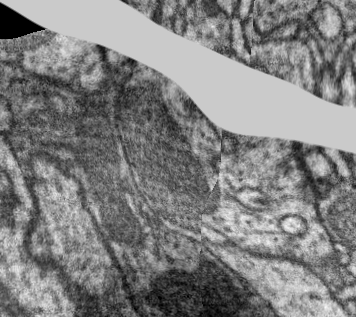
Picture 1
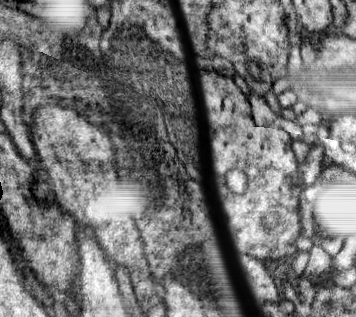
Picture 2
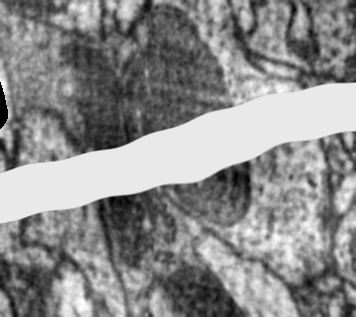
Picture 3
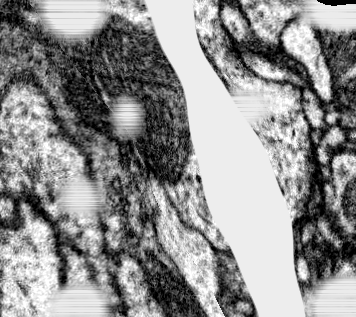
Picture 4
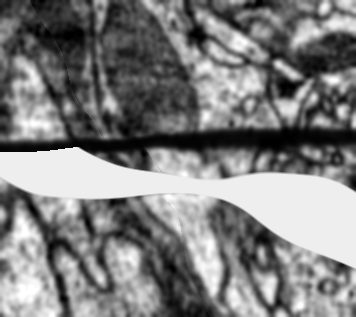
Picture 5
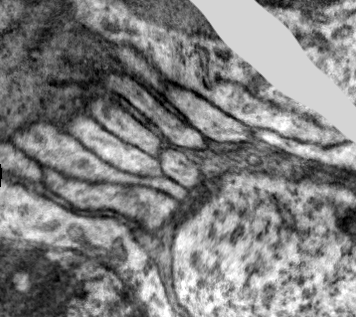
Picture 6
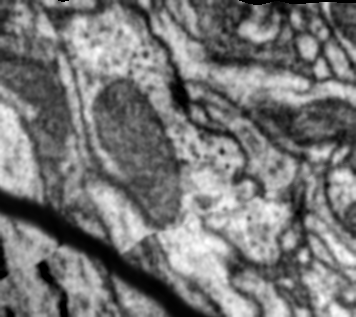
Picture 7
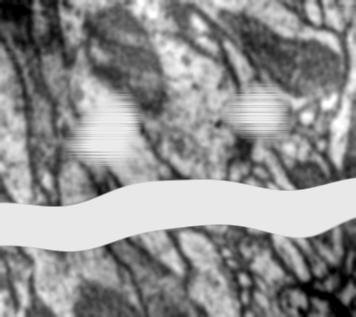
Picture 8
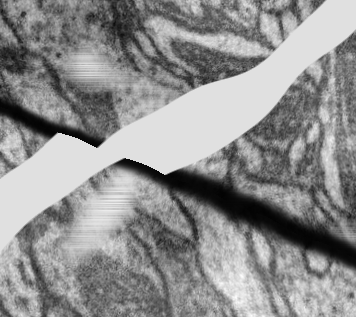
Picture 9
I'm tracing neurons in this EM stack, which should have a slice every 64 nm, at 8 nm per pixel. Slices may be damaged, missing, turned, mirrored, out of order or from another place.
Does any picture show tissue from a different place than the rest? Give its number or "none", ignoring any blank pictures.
6

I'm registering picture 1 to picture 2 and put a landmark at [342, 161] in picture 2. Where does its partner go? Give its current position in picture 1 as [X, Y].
[353, 169]

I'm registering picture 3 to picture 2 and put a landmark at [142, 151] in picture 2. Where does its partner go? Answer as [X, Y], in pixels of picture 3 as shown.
[122, 218]

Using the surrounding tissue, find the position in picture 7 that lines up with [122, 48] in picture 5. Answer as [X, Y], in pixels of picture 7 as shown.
[112, 120]

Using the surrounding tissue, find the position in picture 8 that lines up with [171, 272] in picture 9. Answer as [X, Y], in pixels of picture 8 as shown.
[150, 293]

